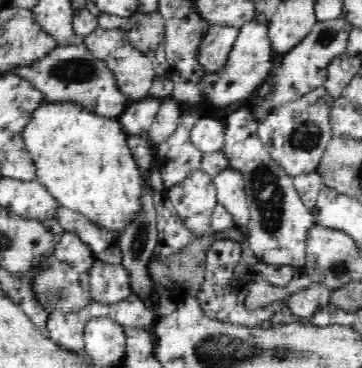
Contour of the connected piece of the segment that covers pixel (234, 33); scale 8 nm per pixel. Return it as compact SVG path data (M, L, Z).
M207 24L197 46L195 62L204 69L219 68L227 59L228 53L238 36L237 25Z

